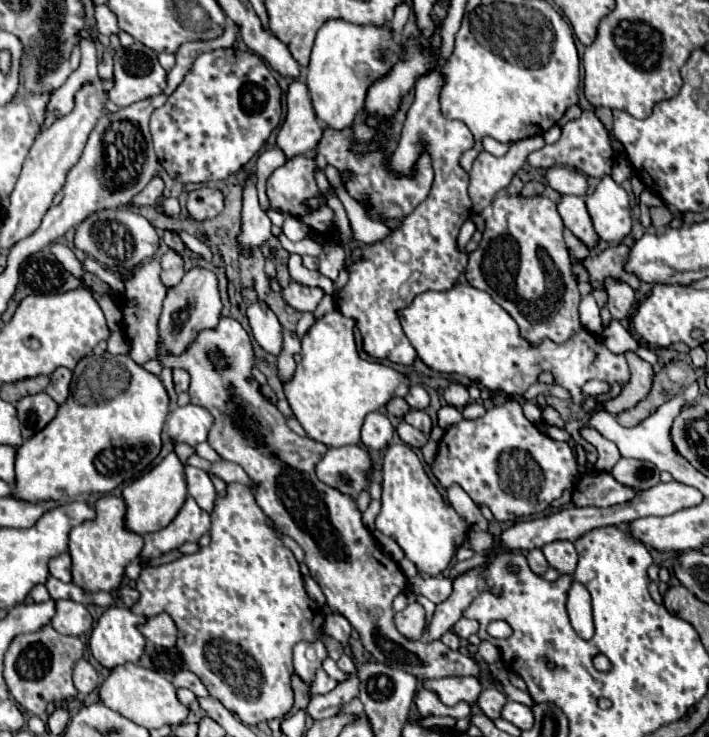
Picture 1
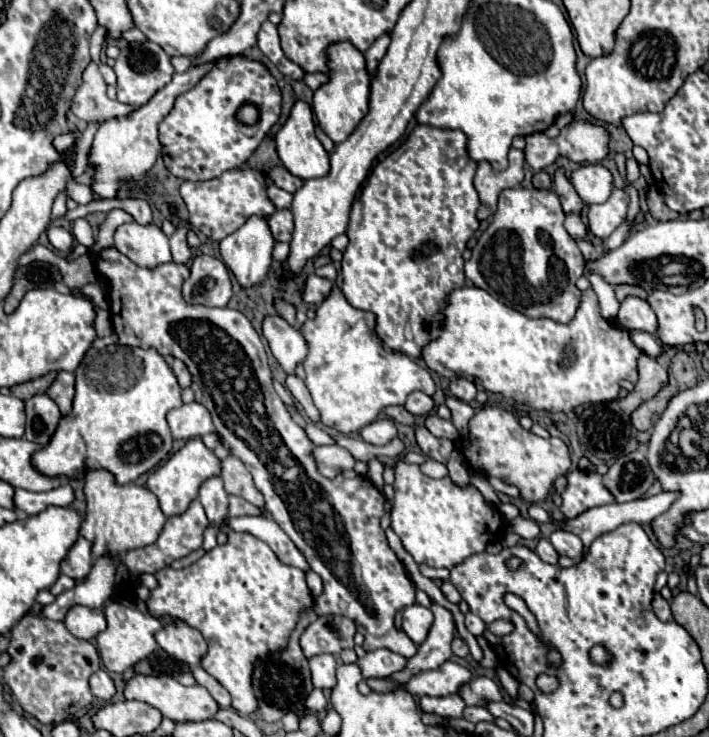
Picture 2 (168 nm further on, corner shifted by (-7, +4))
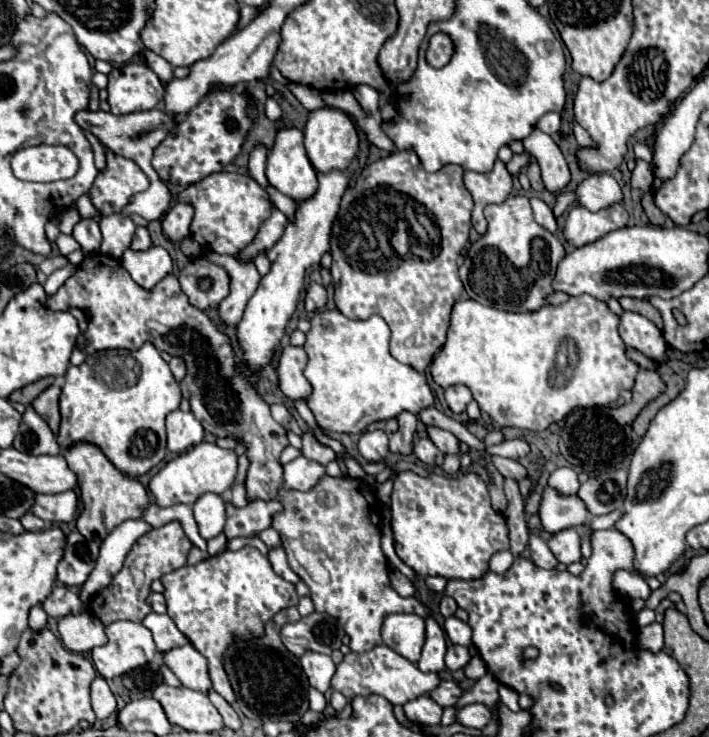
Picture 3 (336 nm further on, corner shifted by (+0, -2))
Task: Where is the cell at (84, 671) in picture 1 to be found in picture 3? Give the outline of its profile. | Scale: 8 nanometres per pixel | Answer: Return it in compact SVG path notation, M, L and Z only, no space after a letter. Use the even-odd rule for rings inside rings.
M98 676L92 682L92 708L100 720L104 720L116 712L116 698L110 692L110 688L102 676Z

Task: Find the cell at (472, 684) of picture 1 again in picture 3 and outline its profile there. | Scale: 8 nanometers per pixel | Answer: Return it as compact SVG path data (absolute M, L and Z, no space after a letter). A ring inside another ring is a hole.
M380 644L374 650L364 652L364 654L356 654L356 652L346 654L344 660L338 664L336 674L332 678L332 688L338 690L340 694L344 694L350 700L356 698L356 696L378 694L378 696L384 696L394 706L404 704L408 700L414 700L414 698L418 698L422 694L428 694L438 684L440 684L438 674L420 672L416 664L408 662L406 658L402 658L400 654L390 650L386 644Z

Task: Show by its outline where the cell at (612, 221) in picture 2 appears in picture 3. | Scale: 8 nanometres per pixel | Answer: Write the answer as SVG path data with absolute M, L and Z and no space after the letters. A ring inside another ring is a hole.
M612 204L598 212L578 206L568 212L562 234L570 246L578 248L624 226L628 226L628 212L622 208L622 204Z

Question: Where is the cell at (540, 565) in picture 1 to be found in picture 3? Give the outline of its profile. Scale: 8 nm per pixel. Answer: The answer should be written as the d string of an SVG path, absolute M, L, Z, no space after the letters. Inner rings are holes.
M530 534L530 554L532 554L532 562L536 564L536 566L540 566L540 568L546 568L546 570L552 570L552 568L556 568L556 564L558 564L558 560L554 558L554 554L550 552L550 548L548 548L548 544L540 538L540 536L536 536L536 534Z

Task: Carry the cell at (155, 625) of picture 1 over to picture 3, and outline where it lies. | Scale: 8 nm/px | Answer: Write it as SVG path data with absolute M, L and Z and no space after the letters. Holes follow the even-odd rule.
M192 644L166 652L164 662L178 676L182 686L204 694L212 688L212 680L208 676L208 660Z

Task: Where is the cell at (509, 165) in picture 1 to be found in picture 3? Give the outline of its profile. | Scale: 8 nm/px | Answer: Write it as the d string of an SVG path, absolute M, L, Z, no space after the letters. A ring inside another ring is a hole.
M496 160L492 172L480 174L480 172L466 172L464 174L464 186L474 198L474 210L472 210L472 226L482 236L486 232L486 218L484 208L488 204L500 204L508 198L512 190L512 176L506 170L506 164Z

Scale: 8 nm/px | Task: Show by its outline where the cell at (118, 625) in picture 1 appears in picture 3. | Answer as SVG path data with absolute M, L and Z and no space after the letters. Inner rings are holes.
M112 622L106 626L106 636L108 644L92 650L92 662L106 680L148 664L156 654L152 632L140 622Z

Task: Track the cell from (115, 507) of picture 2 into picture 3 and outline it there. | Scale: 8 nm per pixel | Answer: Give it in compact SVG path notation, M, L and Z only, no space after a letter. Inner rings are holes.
M74 442L72 446L64 448L62 456L66 458L70 470L76 472L78 476L80 498L84 502L84 510L80 512L76 526L82 536L96 540L100 544L124 520L142 518L142 510L148 506L148 500L150 500L146 494L146 488L138 482L138 478L132 478L120 472L96 444Z

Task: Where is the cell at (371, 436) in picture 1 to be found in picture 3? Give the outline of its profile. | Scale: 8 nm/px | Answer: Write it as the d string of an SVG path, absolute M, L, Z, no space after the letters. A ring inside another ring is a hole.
M382 430L364 432L358 440L358 452L368 462L382 462L388 456L388 436Z

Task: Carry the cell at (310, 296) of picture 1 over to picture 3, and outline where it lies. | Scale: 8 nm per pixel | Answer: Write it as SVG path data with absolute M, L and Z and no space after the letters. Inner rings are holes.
M312 282L310 288L308 288L308 294L306 294L304 304L306 304L306 310L308 312L314 312L314 310L324 308L326 306L326 290L324 290L324 286Z

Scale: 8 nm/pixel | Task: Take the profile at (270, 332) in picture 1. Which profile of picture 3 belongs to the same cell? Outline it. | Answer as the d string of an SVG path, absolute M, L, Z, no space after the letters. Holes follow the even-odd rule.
M288 346L284 348L278 364L278 378L280 378L280 390L290 398L292 402L296 400L308 400L312 394L312 386L308 384L306 376L302 374L306 366L306 352L304 348L298 346Z

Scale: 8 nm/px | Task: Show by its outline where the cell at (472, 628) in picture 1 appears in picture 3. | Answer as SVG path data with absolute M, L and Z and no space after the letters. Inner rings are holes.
M450 616L444 620L444 630L448 634L448 638L454 642L454 644L460 644L460 646L470 646L472 644L472 630L466 622L458 620L456 616Z

